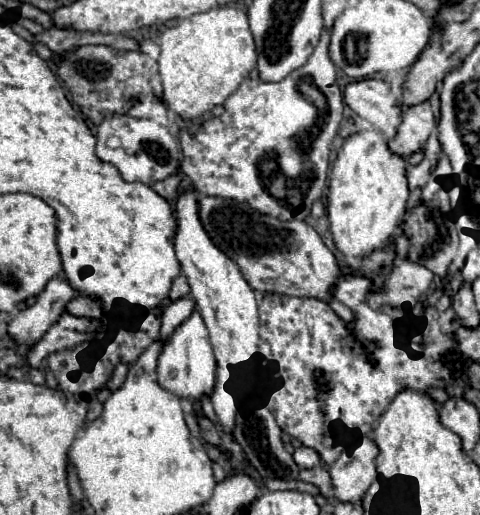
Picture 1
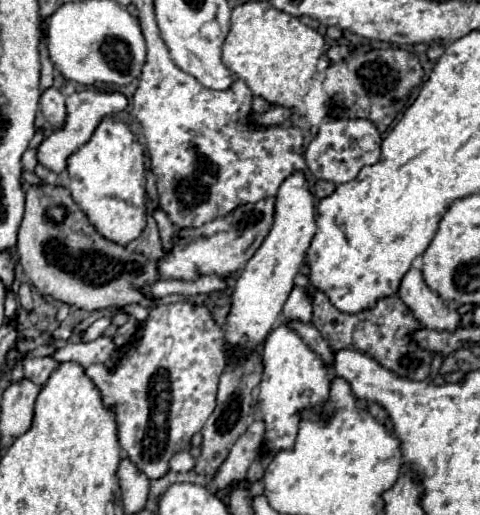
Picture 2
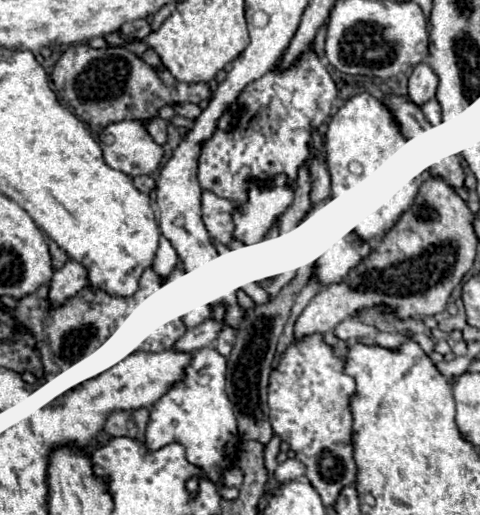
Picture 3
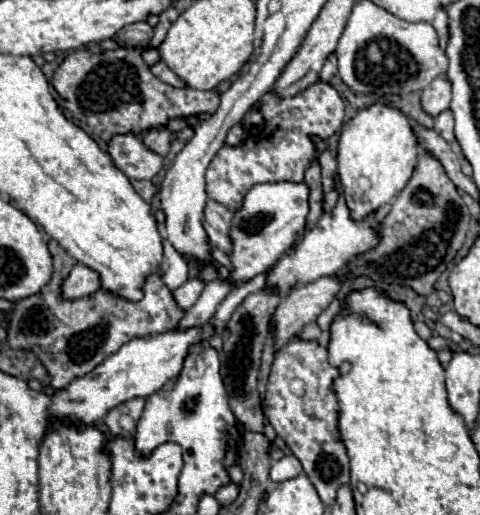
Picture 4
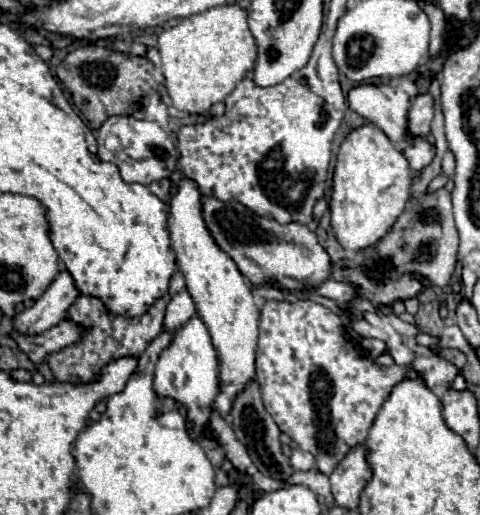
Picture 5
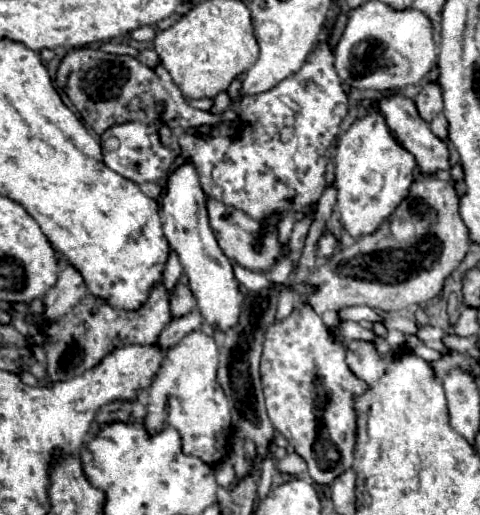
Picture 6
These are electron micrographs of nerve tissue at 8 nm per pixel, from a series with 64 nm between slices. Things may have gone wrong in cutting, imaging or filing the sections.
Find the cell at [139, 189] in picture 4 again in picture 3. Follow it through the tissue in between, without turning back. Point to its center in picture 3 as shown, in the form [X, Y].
[145, 184]

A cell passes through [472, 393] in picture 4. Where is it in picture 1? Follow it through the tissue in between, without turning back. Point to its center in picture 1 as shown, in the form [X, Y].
[458, 415]

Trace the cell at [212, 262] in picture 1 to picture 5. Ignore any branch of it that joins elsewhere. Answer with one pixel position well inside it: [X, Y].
[224, 301]

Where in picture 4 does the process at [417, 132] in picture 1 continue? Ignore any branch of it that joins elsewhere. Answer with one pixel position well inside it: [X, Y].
[437, 97]

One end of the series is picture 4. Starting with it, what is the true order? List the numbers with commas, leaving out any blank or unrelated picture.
4, 3, 6, 2, 5, 1

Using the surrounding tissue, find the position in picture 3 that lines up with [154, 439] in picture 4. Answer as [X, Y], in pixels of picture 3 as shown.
[159, 446]

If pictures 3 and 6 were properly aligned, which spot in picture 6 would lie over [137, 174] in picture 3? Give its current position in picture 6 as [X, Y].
[141, 180]

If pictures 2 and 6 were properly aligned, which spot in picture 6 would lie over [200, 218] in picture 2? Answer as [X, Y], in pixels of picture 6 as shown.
[279, 218]

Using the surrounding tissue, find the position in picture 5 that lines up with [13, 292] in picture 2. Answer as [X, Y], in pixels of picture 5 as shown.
[466, 292]

